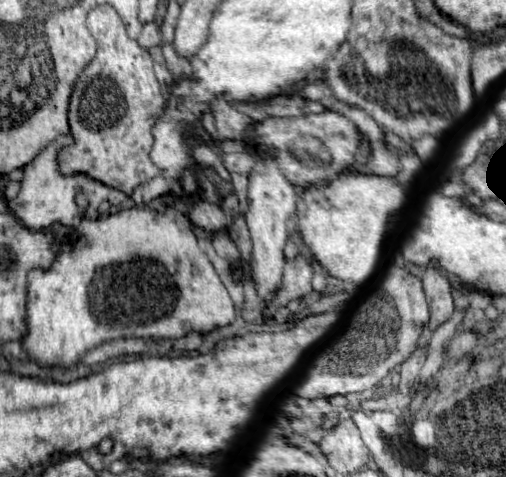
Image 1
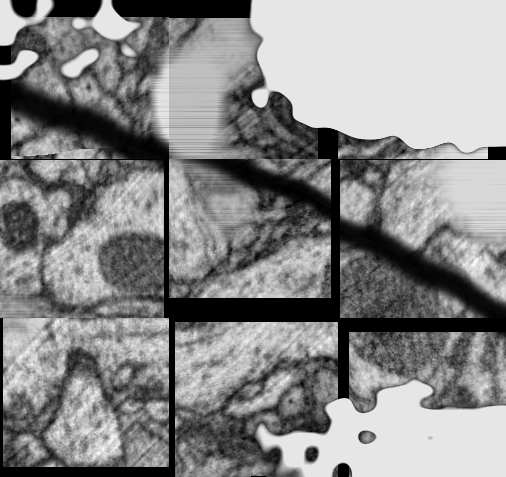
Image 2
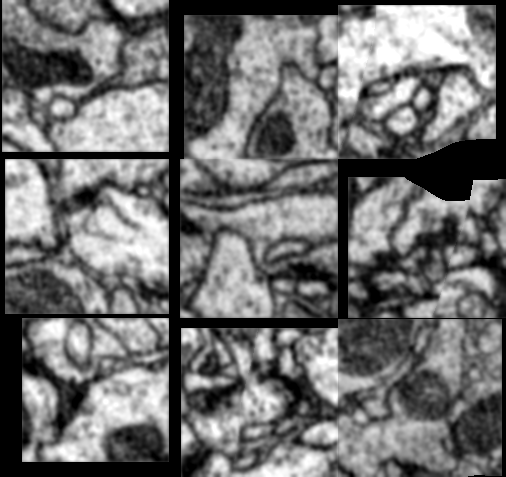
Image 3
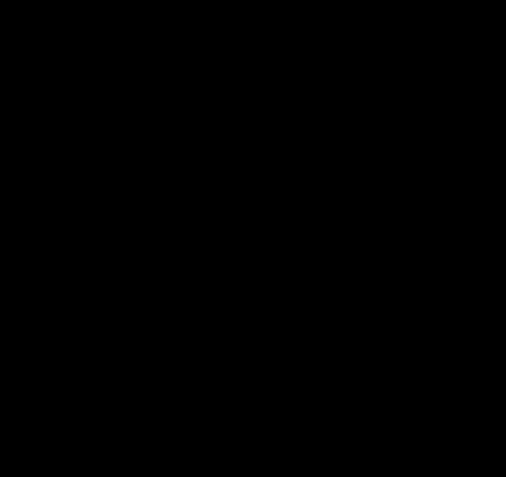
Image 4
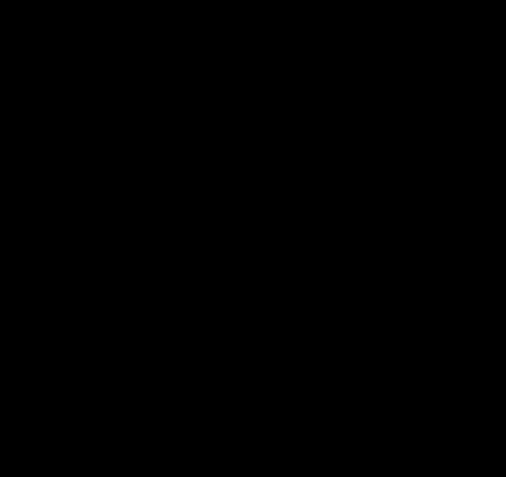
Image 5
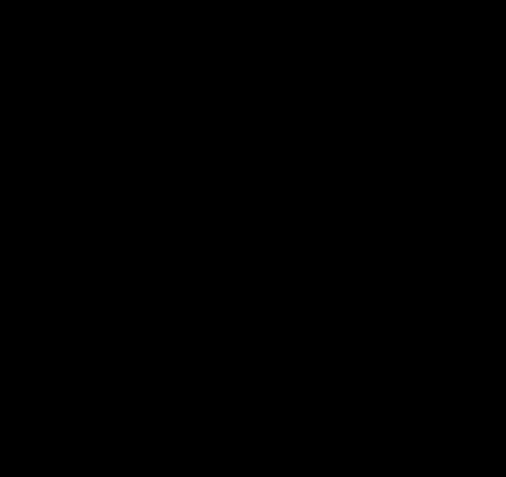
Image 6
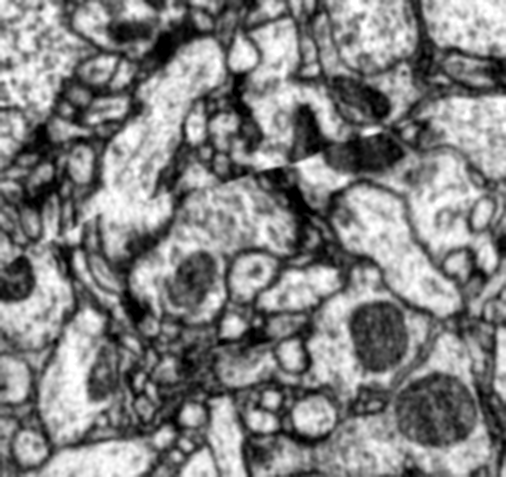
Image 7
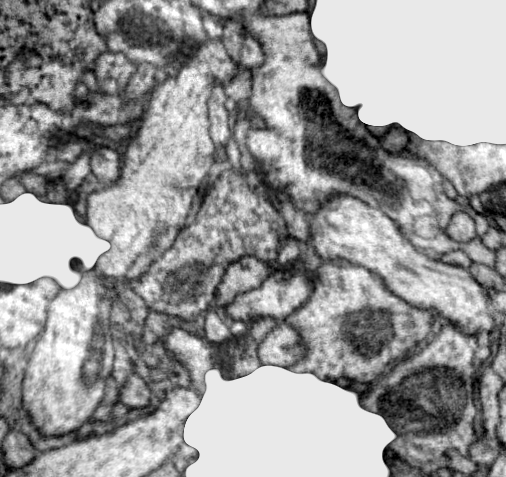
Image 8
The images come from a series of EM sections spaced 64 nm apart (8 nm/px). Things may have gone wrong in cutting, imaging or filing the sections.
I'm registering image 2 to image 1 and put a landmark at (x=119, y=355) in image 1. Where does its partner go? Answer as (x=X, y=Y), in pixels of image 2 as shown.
(x=126, y=315)

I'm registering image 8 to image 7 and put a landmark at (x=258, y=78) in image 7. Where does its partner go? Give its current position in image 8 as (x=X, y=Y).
(x=271, y=74)

